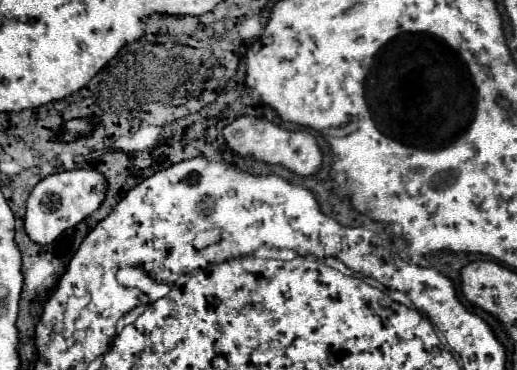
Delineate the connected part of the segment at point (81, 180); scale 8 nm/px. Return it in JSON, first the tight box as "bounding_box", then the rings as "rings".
{"bounding_box":[23,170,107,246],"rings":[[[67,170],[43,178],[27,198],[27,212],[23,222],[27,236],[41,246],[51,244],[61,236],[63,230],[73,228],[99,208],[99,204],[105,198],[105,188],[107,182],[103,174],[95,170]]]}

